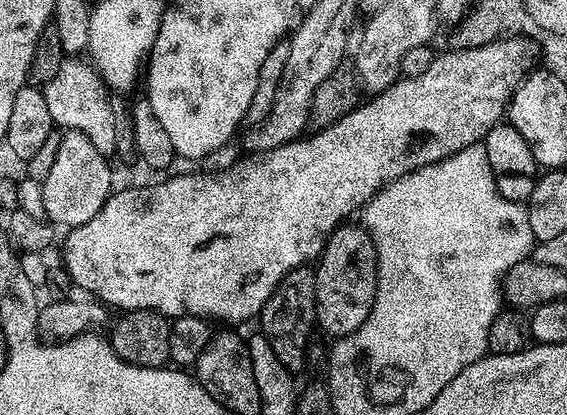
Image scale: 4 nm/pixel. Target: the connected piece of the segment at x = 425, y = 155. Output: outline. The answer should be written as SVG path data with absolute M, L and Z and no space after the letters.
M515 33L510 37L495 39L489 45L470 47L464 51L444 50L442 52L444 55L436 54L433 65L429 65L429 69L425 69L425 73L421 73L421 77L396 79L395 84L391 87L372 94L368 103L367 100L360 102L359 106L354 107L345 117L333 121L328 127L318 128L314 132L316 135L308 134L306 137L297 138L292 143L286 143L272 151L265 151L254 157L243 157L247 159L225 168L224 171L215 171L212 175L199 175L200 173L171 175L166 177L167 179L161 180L160 183L149 184L148 187L127 187L124 191L116 190L107 198L105 205L101 205L101 210L91 220L85 221L85 225L72 227L66 232L67 240L63 243L61 266L67 271L72 284L78 290L79 287L83 290L80 292L94 297L108 308L120 307L120 312L123 313L157 311L164 317L197 315L211 321L216 321L215 319L254 320L263 310L265 301L269 301L269 297L277 289L280 281L293 269L306 267L312 261L318 260L323 253L323 246L327 244L327 238L344 221L350 220L347 218L354 211L356 214L362 209L382 187L388 187L394 179L399 179L402 175L413 173L425 165L433 165L469 145L480 142L483 136L489 133L489 129L493 129L496 123L506 116L507 106L511 103L517 85L524 77L531 74L537 63L536 40L534 38L533 40L522 39L523 37L522 34Z

